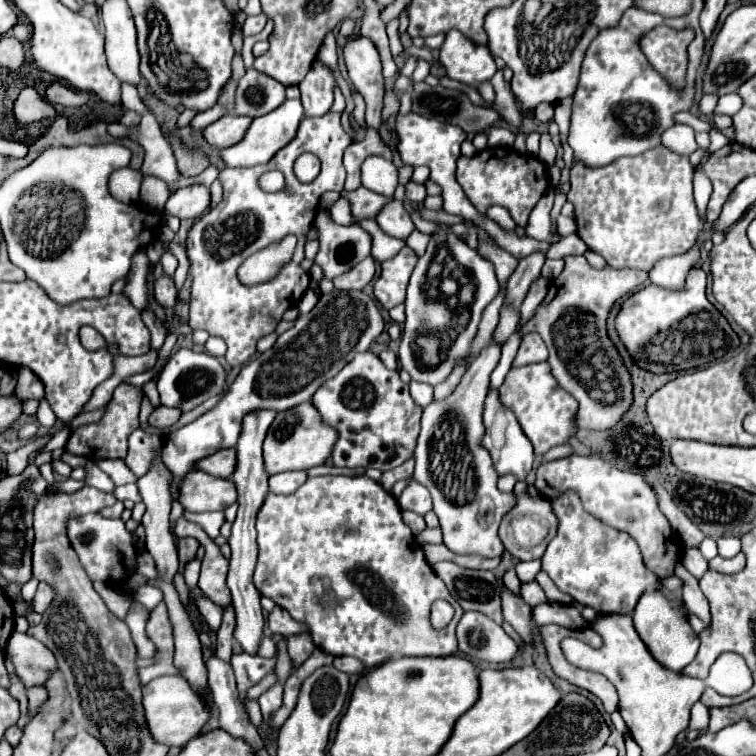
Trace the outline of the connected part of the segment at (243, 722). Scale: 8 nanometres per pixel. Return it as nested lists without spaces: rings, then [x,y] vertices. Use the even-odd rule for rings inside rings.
[[[212,655],[208,661],[208,683],[214,695],[214,705],[220,713],[220,729],[228,735],[234,735],[238,739],[244,739],[250,745],[250,753],[256,753],[262,749],[262,739],[256,733],[254,725],[248,719],[248,713],[244,711],[244,705],[238,699],[236,691],[236,679],[232,673],[230,663],[220,661],[216,655]]]

